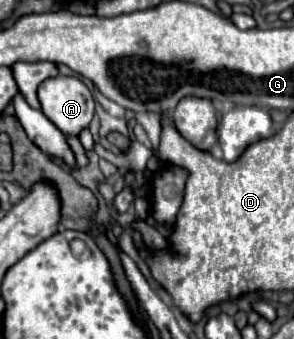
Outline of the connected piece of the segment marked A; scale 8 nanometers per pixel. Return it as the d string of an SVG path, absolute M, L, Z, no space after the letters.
M55 76L39 86L43 114L65 134L79 136L95 114L95 100L79 78Z

